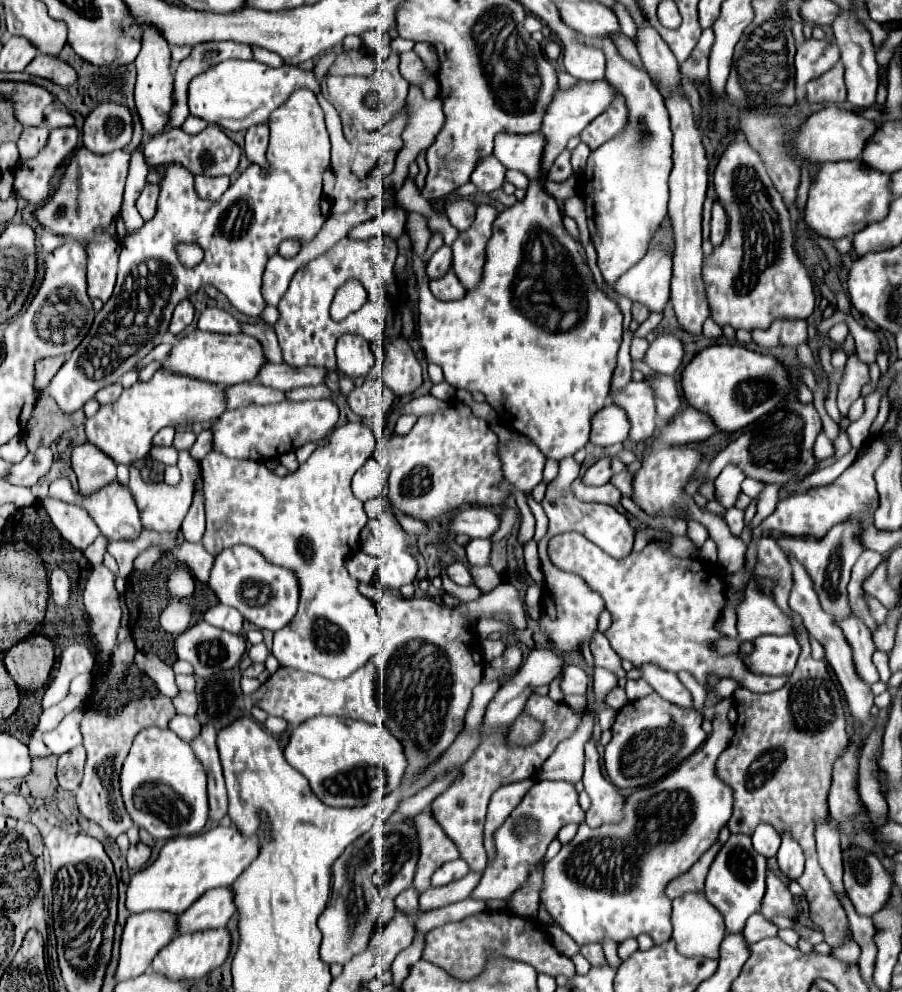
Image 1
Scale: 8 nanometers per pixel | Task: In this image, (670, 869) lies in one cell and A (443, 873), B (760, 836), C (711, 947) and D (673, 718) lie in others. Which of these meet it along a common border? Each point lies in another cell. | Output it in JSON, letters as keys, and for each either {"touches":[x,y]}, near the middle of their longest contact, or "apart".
{"A":"apart","B":"apart","C":{"touches":[670,920]},"D":{"touches":[674,770]}}

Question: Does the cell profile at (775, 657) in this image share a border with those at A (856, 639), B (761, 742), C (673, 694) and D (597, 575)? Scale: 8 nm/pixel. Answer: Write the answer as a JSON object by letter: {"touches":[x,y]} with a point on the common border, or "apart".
{"A":"apart","B":{"touches":[799,653]},"C":"apart","D":{"touches":[751,669]}}

